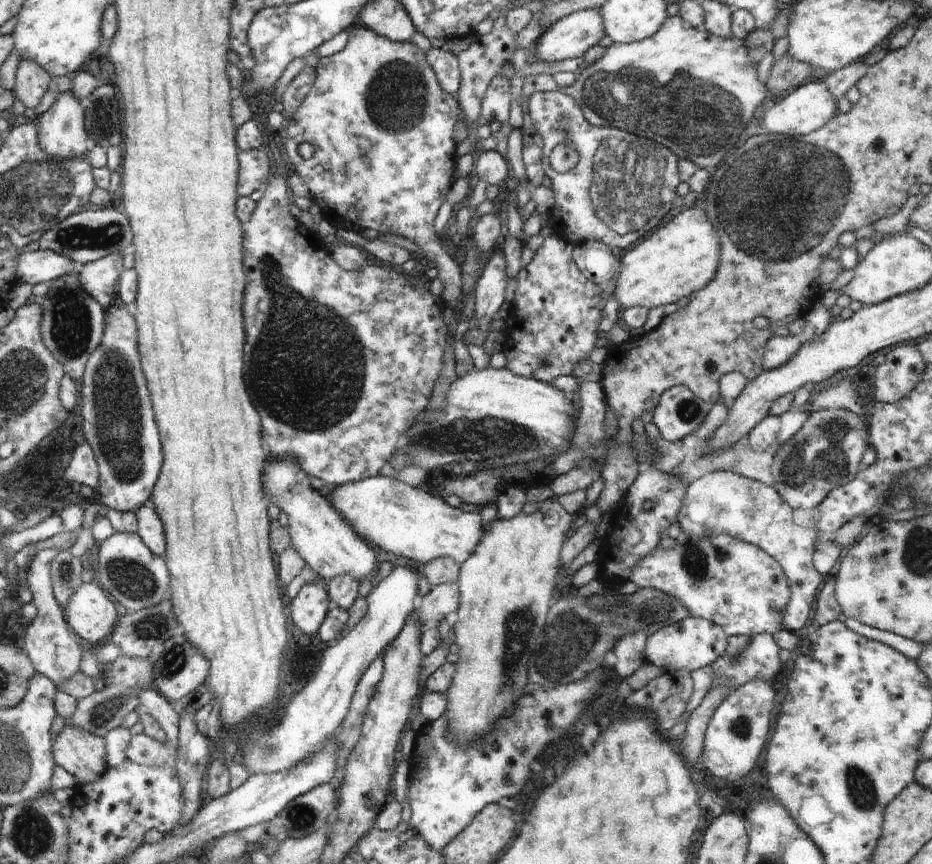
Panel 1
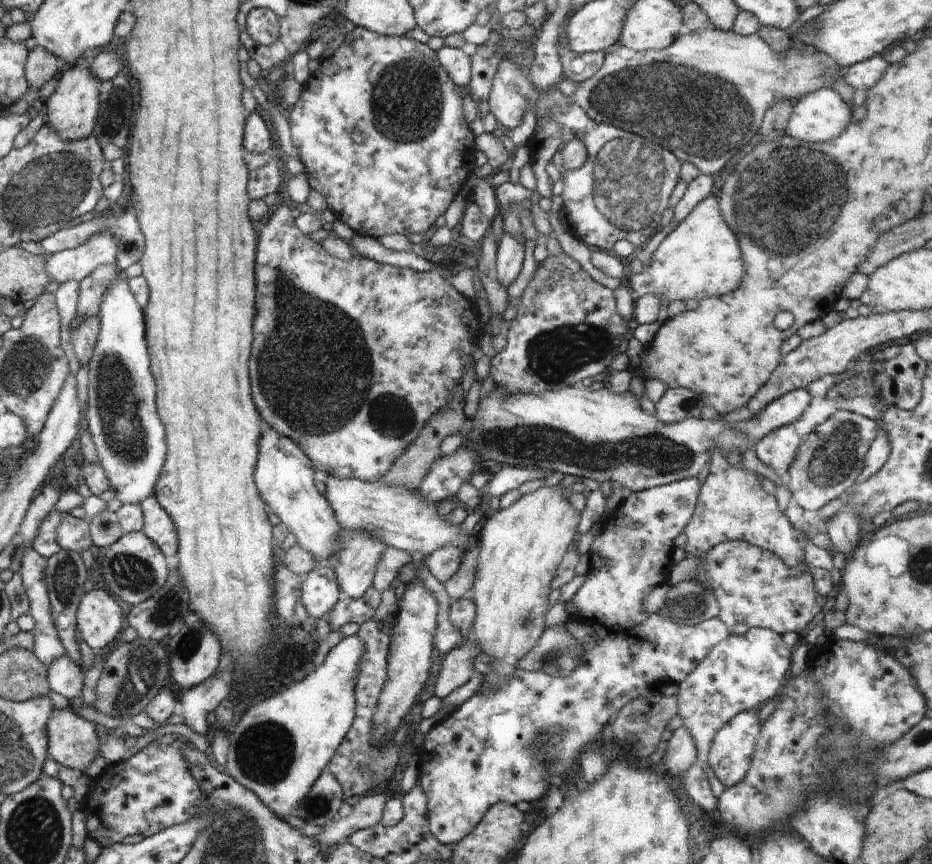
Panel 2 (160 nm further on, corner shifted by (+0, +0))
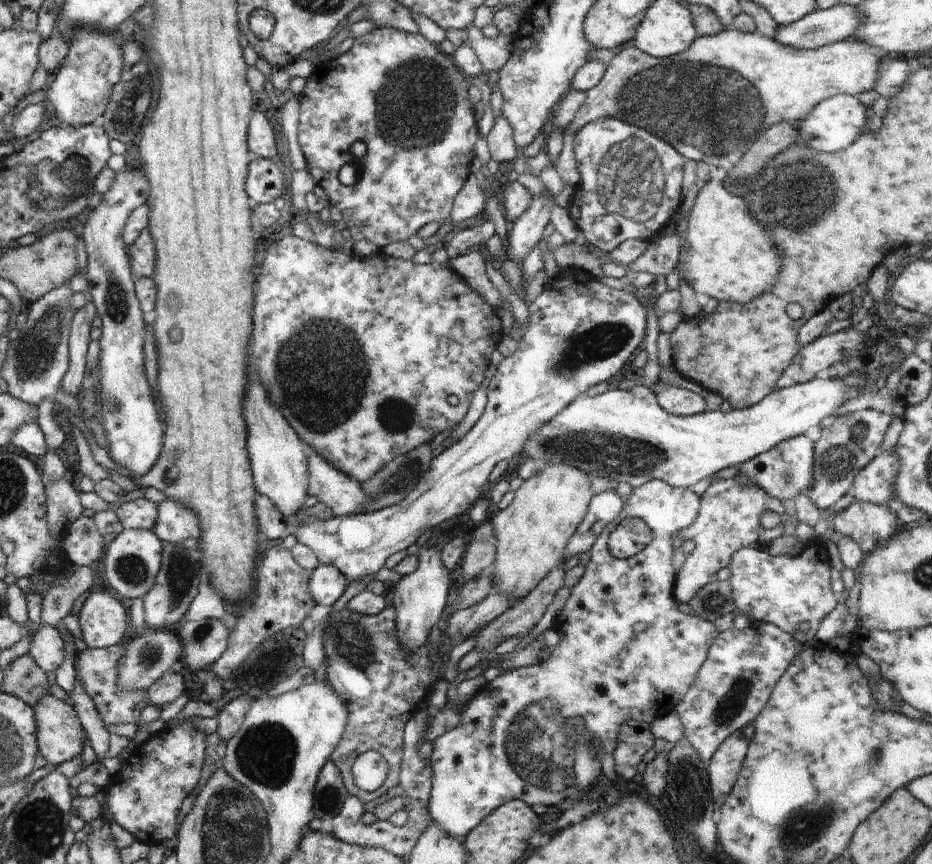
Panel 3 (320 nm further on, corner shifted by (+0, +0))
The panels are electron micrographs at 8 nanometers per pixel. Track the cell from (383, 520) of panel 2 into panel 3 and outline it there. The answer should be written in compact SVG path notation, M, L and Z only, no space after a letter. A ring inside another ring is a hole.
M308 448L307 494L316 496L333 510L334 515L342 516L358 512L370 512L371 499L362 490L361 484L333 467L324 457Z

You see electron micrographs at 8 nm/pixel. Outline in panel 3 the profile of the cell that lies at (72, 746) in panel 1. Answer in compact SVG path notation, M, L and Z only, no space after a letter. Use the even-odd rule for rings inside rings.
M50 693L44 695L33 708L36 717L36 740L38 754L42 755L51 766L57 767L82 752L84 727L71 704L58 700Z

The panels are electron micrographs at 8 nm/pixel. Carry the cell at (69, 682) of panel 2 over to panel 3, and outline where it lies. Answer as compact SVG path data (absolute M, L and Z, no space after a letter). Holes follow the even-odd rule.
M41 623L33 634L29 655L45 672L56 672L64 660L64 644L56 627Z

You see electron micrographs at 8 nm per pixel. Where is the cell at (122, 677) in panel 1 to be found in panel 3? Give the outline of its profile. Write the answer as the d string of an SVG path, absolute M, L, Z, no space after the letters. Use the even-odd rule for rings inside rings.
M150 630L146 634L128 640L126 654L119 660L119 685L123 688L147 689L158 677L171 673L182 660L181 642L174 630Z

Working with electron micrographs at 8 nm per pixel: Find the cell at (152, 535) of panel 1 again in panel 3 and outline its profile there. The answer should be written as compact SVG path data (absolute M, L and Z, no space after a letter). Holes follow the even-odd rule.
M174 501L158 503L157 521L152 530L164 543L181 544L198 550L198 520L194 512Z

